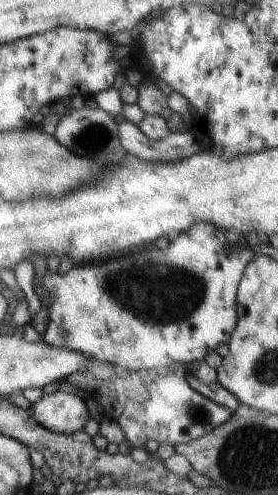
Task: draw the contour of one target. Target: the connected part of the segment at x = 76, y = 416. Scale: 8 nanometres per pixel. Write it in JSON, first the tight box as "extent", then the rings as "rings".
{"extent":[30,392,90,435],"rings":[[[65,392],[43,395],[31,405],[30,412],[37,424],[65,435],[81,432],[90,419],[85,401]]]}

